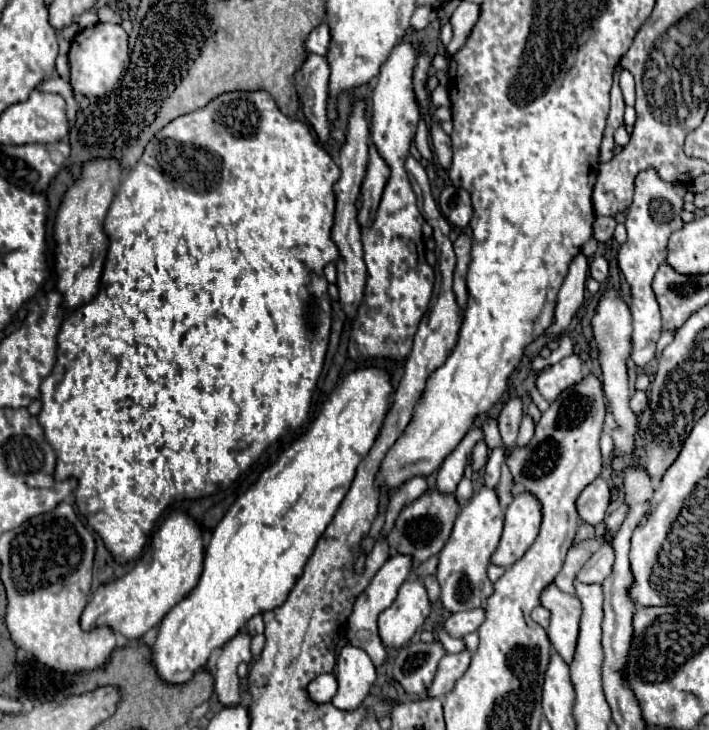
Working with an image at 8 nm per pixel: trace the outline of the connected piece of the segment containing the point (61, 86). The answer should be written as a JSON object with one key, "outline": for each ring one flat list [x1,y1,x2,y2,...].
{"outline":[[57,77,57,79,47,79,47,81,43,81,43,83,39,85,39,89,41,89,41,91,49,91,49,93,61,95,61,97,67,101,67,111,69,111,67,115,69,115,69,121,75,119,77,101,75,101,75,97,73,97,73,87,71,87,69,81,65,81,65,79,61,79,61,77]]}

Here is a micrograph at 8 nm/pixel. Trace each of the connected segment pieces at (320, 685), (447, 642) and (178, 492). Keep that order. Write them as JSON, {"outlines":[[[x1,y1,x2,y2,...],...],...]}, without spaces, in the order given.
{"outlines":[[[323,673,317,675,309,685,307,685,307,695,313,703,329,703,337,693,337,681,333,673]],[[441,626,437,629,438,637,447,653,460,653,465,649,462,639,451,637]],[[267,91,223,93,205,109,181,115,155,135,137,167,125,173,103,223,109,249,99,293,93,301,65,315,57,335,57,367,53,367,53,373,41,383,43,411,39,413,45,439,57,455,55,479,77,479,77,509,101,535,117,563,125,565,141,555,153,527,171,503,201,499,221,487,229,487,285,429,293,431,307,419,331,331,331,297,323,269,327,263,339,259,339,249,331,241,335,215,333,185,339,177,341,169,331,155,315,143,309,127,285,117]]]}

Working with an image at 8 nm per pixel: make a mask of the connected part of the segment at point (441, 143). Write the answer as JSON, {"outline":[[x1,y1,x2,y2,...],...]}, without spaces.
{"outline":[[433,123,431,141,433,141,433,149,435,149,439,165,447,171,451,167,451,137,445,135,437,123]]}

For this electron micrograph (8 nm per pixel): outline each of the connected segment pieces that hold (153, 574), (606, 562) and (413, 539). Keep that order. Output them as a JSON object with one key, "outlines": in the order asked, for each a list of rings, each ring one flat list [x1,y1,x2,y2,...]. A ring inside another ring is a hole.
{"outlines":[[[171,513,159,531,153,535,149,547,137,565,121,579,101,585,87,603,81,615,81,627,93,631,97,627,109,627,121,633,125,639,133,641,147,633,151,627,159,625,163,615,175,603,185,599,197,585,203,569,203,539,199,525,185,513]],[[603,543,599,551,577,573,577,579,583,583,603,583,605,577,611,573,613,561,615,561,613,547,609,543]],[[429,491,421,495,417,501,413,501,411,505,405,505,395,521,393,531,389,533,389,537,385,537,385,541,391,547,391,555,407,553,413,557,415,563,423,563,431,555,437,555,451,535,457,511,459,511,459,505,455,503,455,497,443,495,439,491,433,491,433,493]]]}

